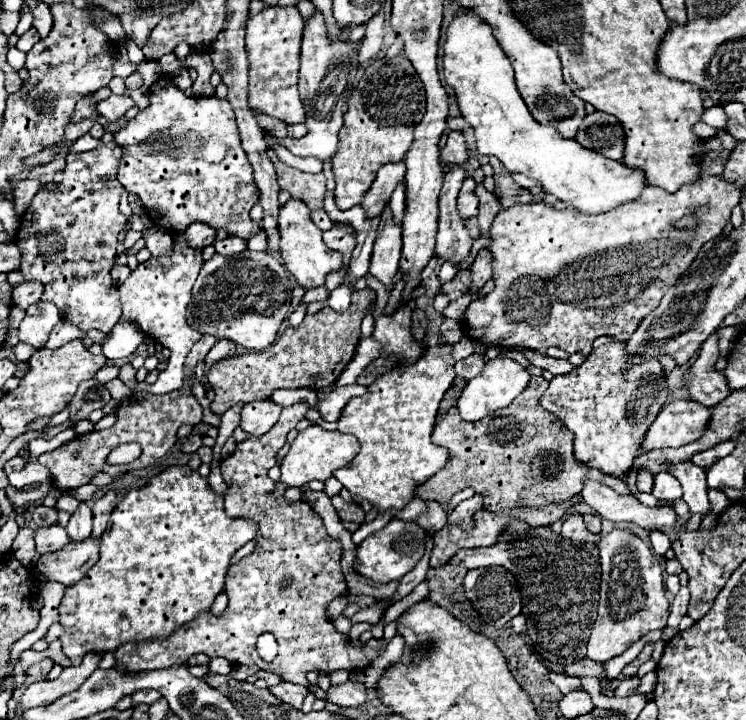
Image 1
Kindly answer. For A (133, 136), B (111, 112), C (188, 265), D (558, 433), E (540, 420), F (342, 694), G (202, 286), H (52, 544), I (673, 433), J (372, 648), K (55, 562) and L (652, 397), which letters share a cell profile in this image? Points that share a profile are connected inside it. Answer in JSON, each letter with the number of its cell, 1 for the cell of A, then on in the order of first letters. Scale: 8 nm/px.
{"A":1,"B":2,"C":3,"D":4,"E":4,"F":5,"G":6,"H":7,"I":8,"J":9,"K":10,"L":11}

